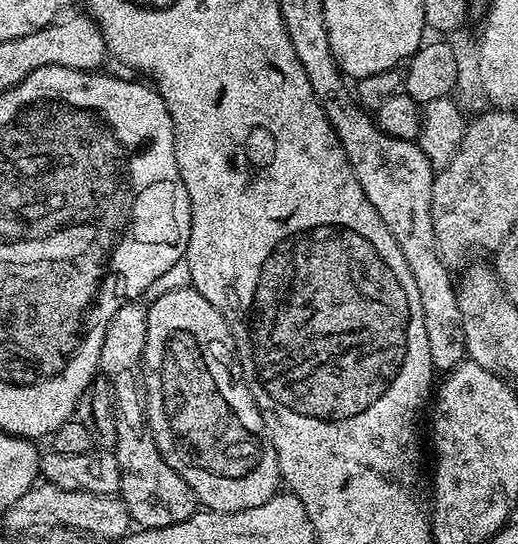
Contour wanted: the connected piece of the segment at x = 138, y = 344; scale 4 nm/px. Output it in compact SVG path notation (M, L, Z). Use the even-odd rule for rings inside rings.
M131 302L116 310L112 322L108 322L106 327L98 367L100 374L114 391L116 446L112 451L118 459L122 475L121 498L126 504L131 521L138 528L163 528L169 524L184 522L196 511L196 501L188 482L184 482L184 478L180 478L180 474L176 474L176 470L172 470L172 466L168 466L168 462L158 452L150 426L146 423L144 392L140 387L142 355L148 334L146 310L147 305L142 302Z

